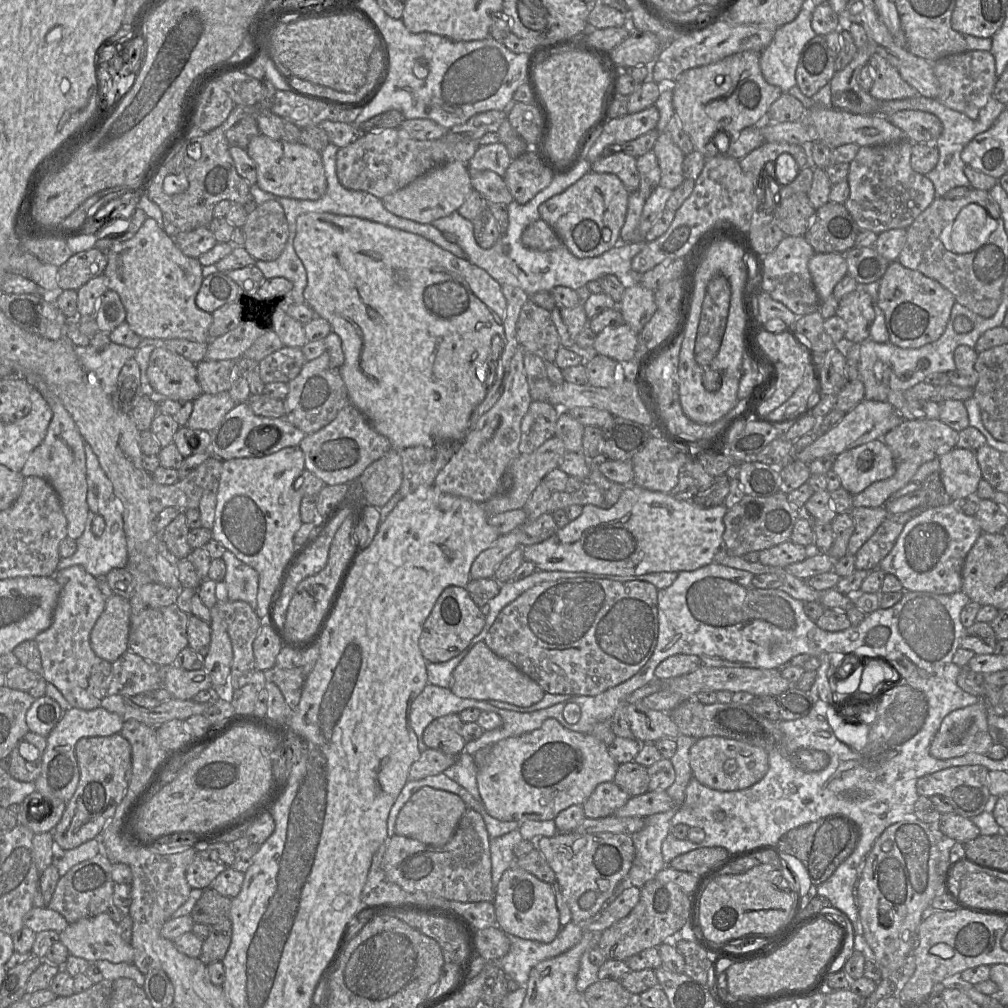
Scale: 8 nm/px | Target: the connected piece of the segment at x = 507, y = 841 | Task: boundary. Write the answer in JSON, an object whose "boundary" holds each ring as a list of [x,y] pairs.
{"boundary":[[[515,829],[498,838],[490,839],[491,853],[491,875],[492,885],[496,894],[496,889],[503,873],[514,866],[515,856],[514,847],[522,840],[522,836],[518,829]]]}

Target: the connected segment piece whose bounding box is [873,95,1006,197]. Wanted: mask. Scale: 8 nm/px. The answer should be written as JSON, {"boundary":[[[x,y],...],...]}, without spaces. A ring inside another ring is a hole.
{"boundary":[[[916,95],[906,99],[881,101],[879,102],[879,110],[873,114],[889,115],[899,110],[919,110],[931,113],[940,119],[943,130],[934,143],[939,152],[939,160],[936,166],[926,176],[934,185],[936,197],[943,197],[949,190],[955,187],[970,186],[970,181],[964,173],[966,164],[961,159],[961,152],[976,135],[988,130],[1005,109],[1006,105],[992,96],[987,104],[980,109],[978,118],[972,120],[965,114],[941,104],[936,98]]]}

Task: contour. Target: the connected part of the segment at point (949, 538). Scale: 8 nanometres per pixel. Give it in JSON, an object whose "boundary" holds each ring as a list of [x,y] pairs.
{"boundary":[[[955,503],[924,508],[904,526],[879,568],[895,575],[904,591],[953,594],[962,589],[965,558],[982,533],[976,516],[964,514]]]}

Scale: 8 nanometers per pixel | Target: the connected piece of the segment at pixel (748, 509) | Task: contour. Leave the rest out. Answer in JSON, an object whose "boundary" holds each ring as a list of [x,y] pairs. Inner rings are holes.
{"boundary":[[[781,491],[769,497],[744,495],[737,505],[728,509],[723,518],[723,547],[728,553],[741,557],[748,552],[761,551],[788,541],[800,517],[799,510],[789,504],[787,494]]]}

